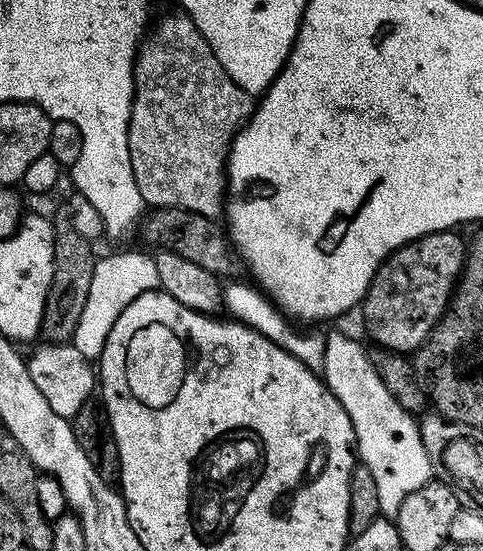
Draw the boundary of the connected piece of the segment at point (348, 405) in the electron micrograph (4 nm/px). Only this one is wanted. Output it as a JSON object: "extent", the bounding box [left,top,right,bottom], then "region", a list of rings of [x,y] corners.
{"extent":[324,336,434,517],"region":[[[350,336],[325,337],[324,379],[327,388],[344,406],[348,418],[352,418],[352,430],[357,459],[372,474],[376,482],[376,494],[380,498],[380,513],[383,517],[397,517],[400,506],[412,490],[429,484],[434,476],[428,450],[420,438],[419,421],[405,412],[388,394],[388,386],[376,374],[370,361],[370,352],[362,349]]]}

